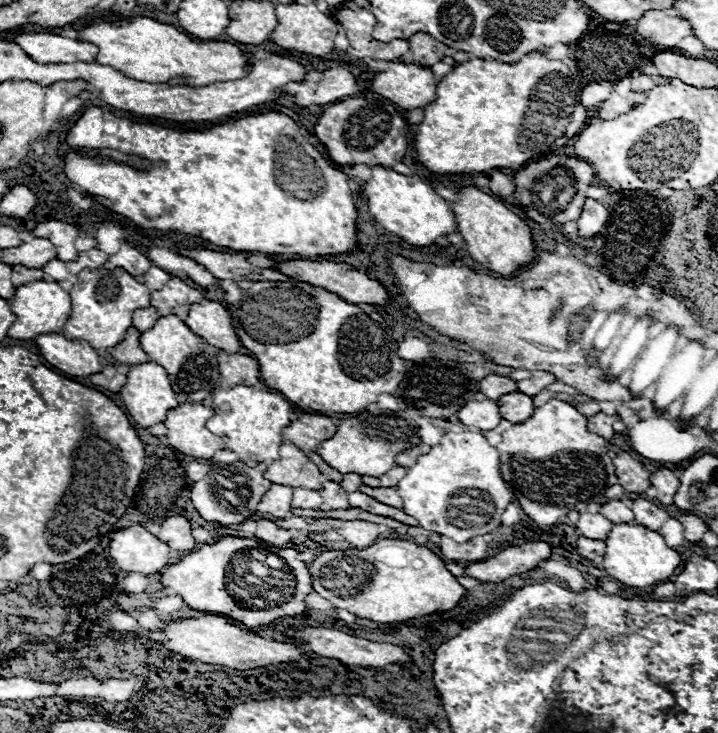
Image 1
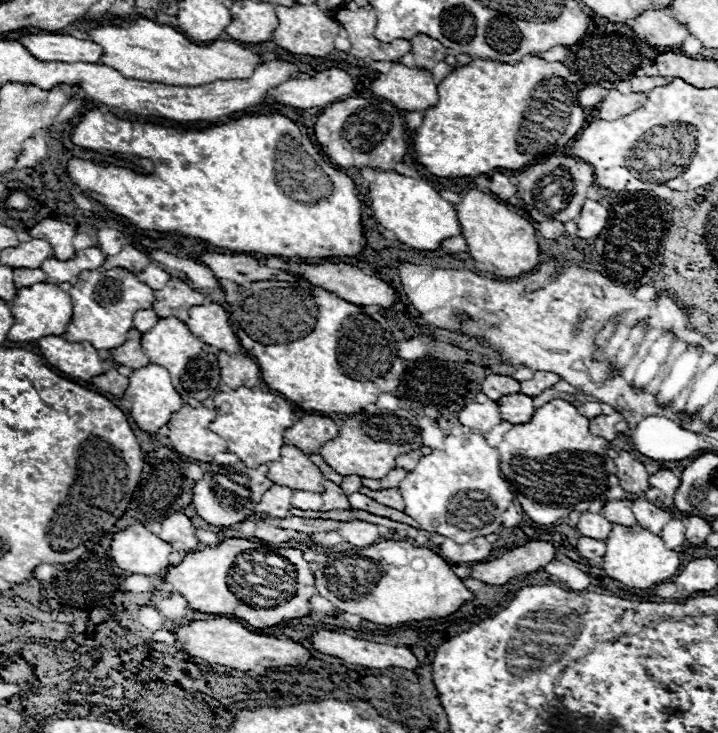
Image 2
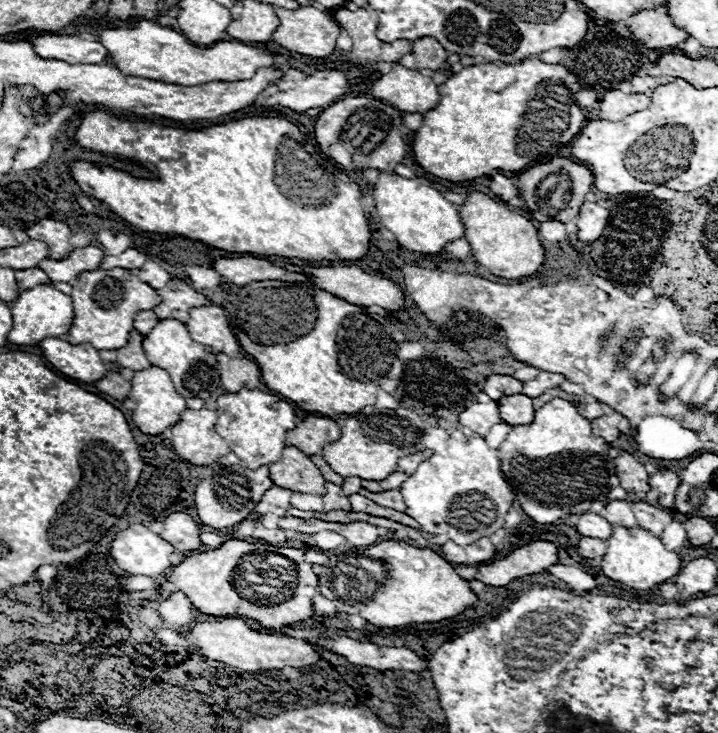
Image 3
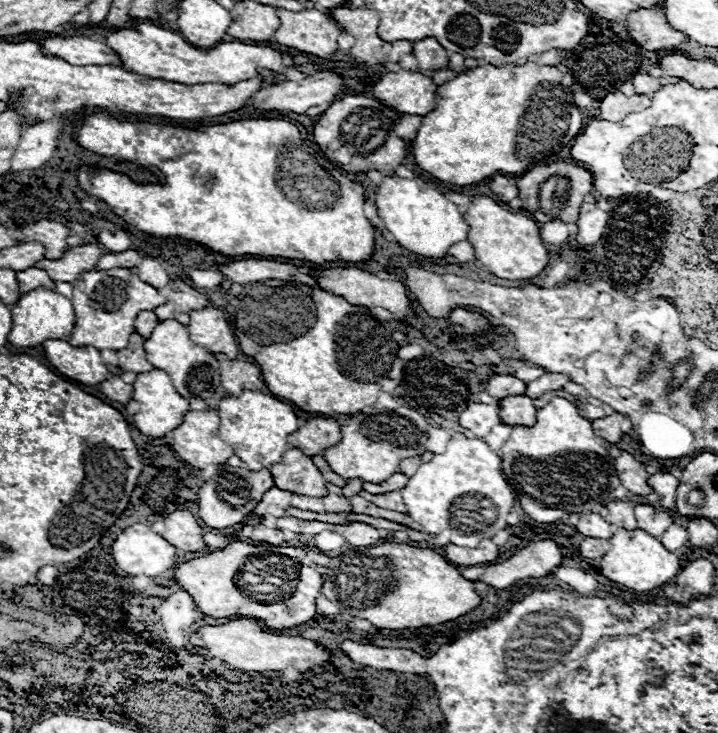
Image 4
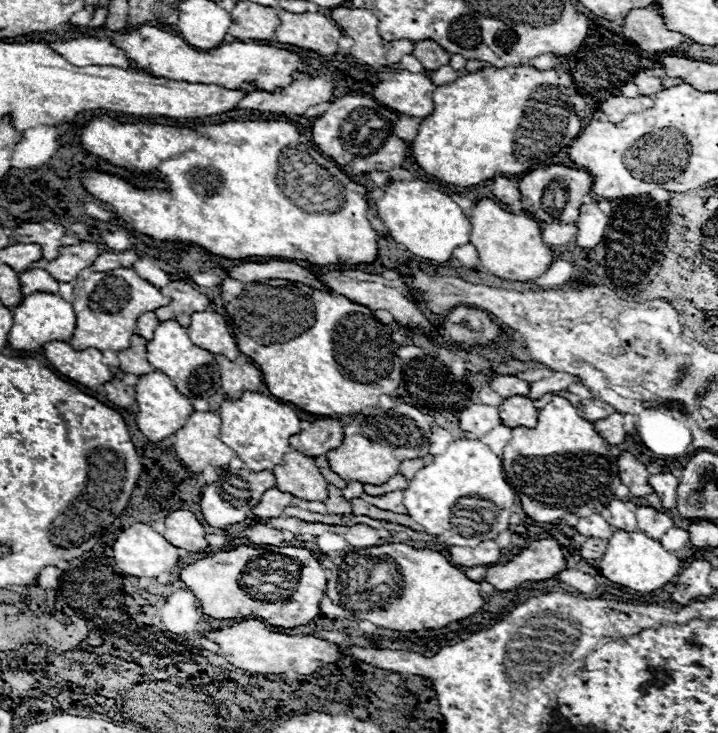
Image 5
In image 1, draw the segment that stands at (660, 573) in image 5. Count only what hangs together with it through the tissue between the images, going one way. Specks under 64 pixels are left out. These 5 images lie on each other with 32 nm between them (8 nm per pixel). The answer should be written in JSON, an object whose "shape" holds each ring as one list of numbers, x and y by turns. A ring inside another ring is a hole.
{"shape":[[614,524,606,538,606,554,604,554,604,570,620,580,622,584,644,588,652,586,668,576,680,566,680,554,666,546,664,536,660,532,648,530,640,524]]}

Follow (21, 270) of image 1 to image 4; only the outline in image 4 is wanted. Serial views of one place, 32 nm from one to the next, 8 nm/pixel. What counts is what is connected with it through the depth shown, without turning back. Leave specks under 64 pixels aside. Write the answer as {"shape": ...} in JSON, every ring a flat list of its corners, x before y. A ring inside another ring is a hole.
{"shape":[[30,268,30,270,22,270,22,272,16,272,18,276,18,284,20,284,20,290,22,292,30,292,34,288,56,288,56,284,50,280,50,276,44,272,44,270,38,270,38,268]]}

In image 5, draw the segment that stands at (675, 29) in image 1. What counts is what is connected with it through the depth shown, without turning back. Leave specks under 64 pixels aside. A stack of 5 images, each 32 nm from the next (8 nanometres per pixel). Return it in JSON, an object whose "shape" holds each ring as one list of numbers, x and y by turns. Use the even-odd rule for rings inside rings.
{"shape":[[652,8,632,10,624,18,624,36,646,52,662,52,686,40,680,32,668,30,664,18]]}

